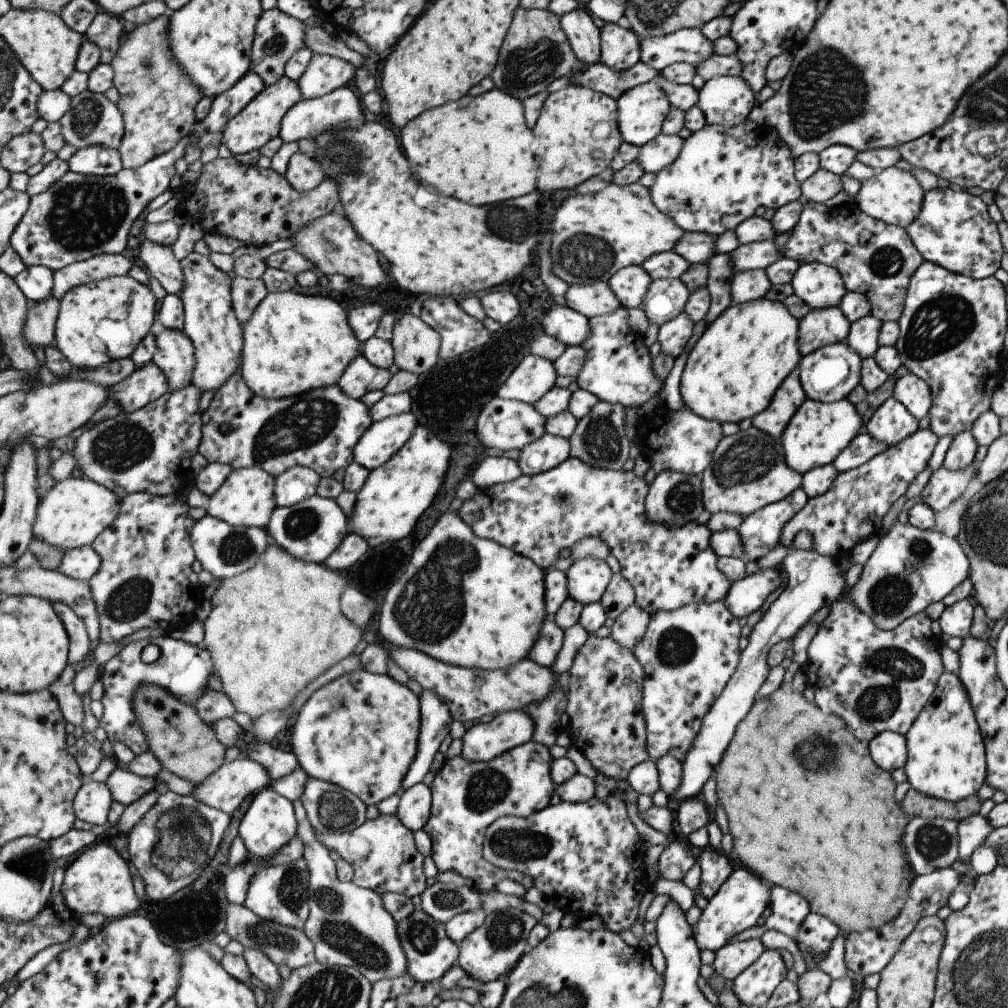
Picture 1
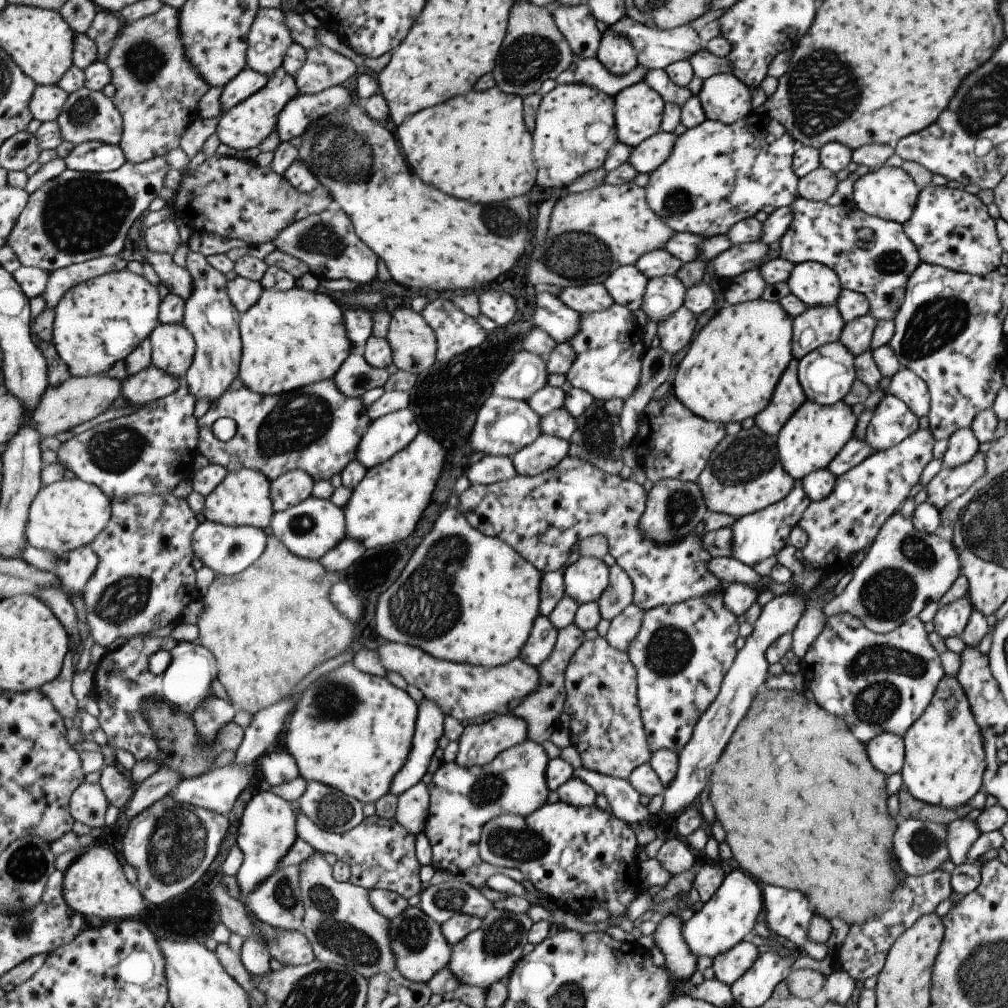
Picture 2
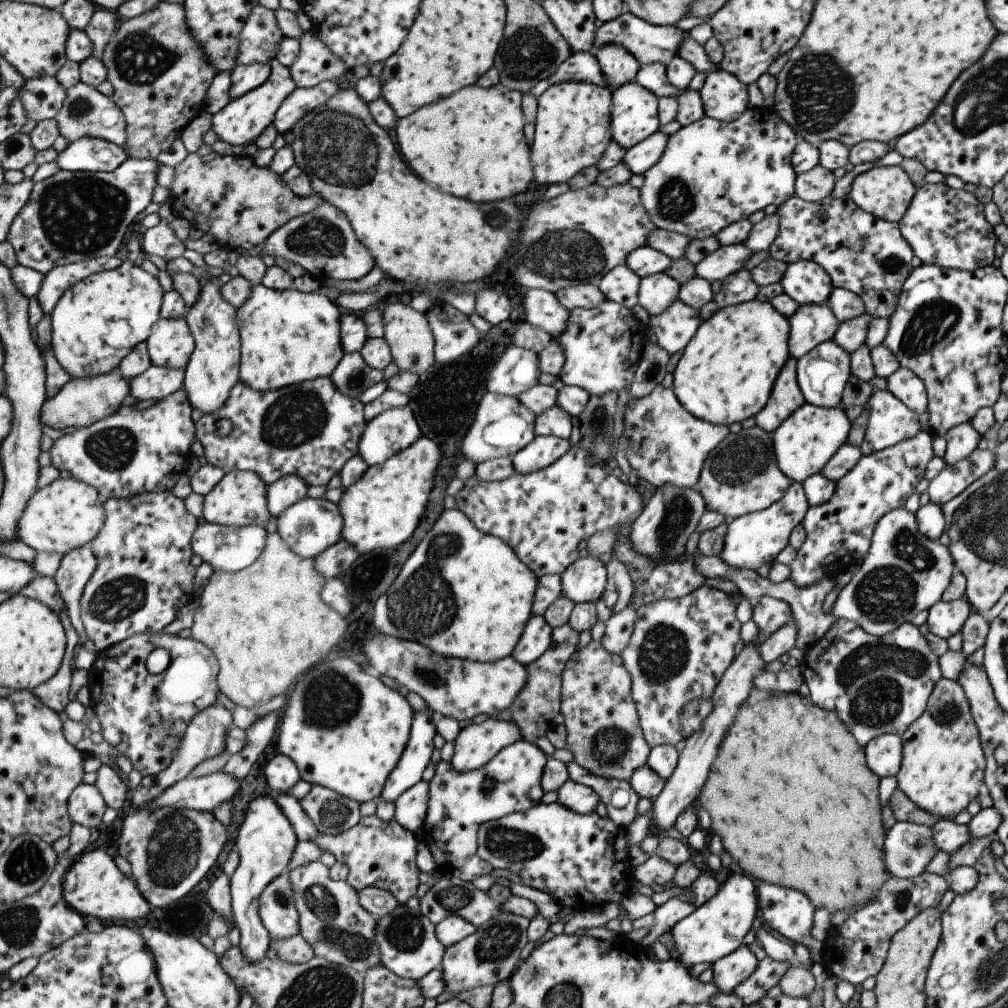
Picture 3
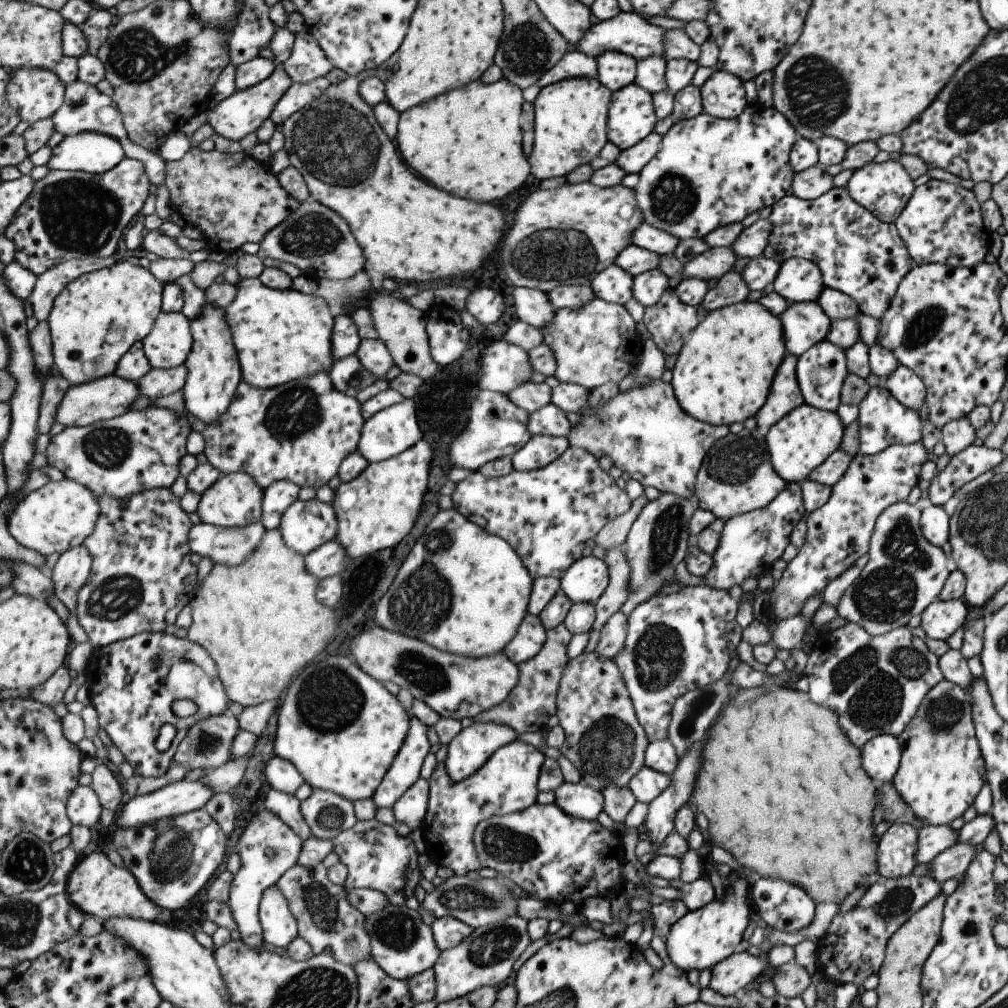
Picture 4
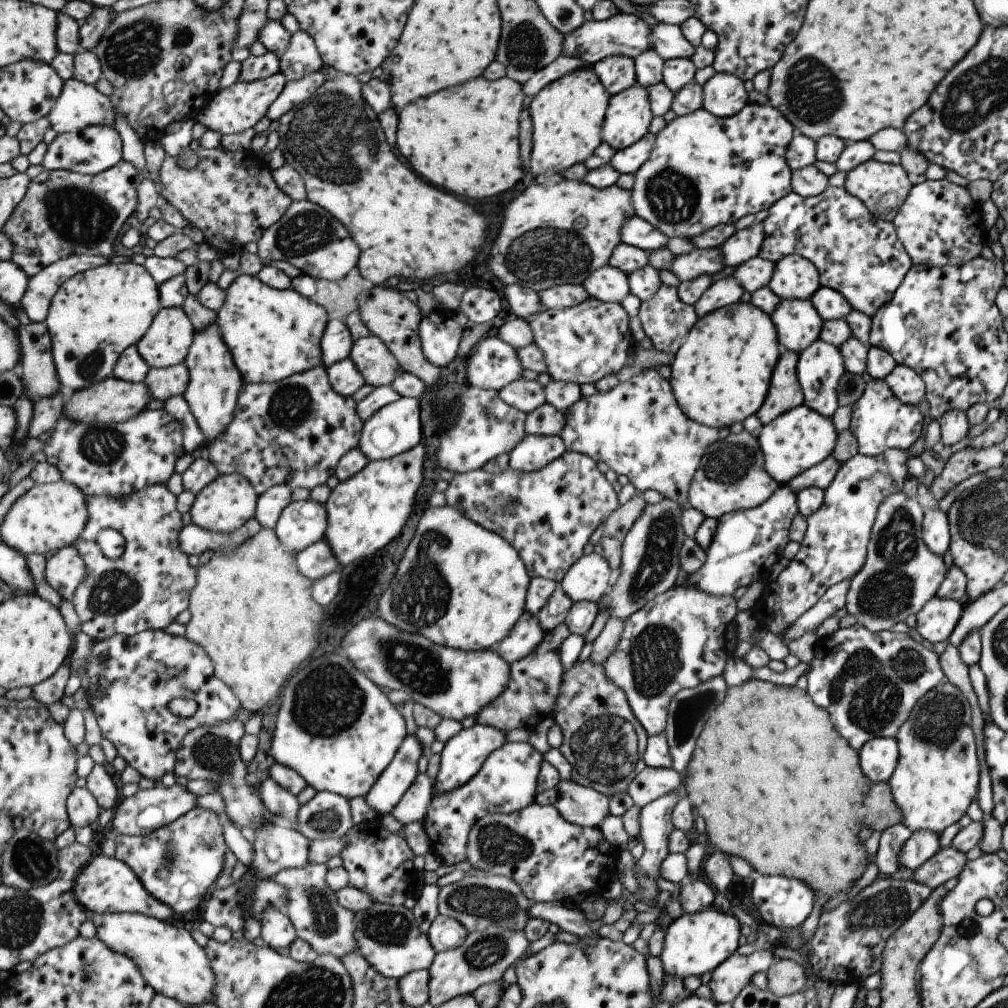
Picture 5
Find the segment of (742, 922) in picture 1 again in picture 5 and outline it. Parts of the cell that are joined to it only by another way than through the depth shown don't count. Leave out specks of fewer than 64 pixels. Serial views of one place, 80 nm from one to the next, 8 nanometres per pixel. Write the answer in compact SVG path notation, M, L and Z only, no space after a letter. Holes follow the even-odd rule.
M713 906L673 919L664 930L663 946L658 956L664 974L683 980L686 976L700 977L711 972L739 946L739 935L739 922L735 916Z

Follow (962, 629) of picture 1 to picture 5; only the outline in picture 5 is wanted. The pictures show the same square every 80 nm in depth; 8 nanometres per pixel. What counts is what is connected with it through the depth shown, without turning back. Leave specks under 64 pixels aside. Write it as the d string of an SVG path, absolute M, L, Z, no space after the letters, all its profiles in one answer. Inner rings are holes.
M933 595L915 614L915 626L923 642L945 642L958 624L964 603Z

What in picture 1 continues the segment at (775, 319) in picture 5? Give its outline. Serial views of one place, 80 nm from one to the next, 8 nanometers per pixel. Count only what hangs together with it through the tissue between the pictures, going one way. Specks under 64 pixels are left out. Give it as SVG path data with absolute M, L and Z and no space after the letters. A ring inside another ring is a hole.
M837 307L810 309L797 320L797 350L803 357L823 346L844 343L849 322Z

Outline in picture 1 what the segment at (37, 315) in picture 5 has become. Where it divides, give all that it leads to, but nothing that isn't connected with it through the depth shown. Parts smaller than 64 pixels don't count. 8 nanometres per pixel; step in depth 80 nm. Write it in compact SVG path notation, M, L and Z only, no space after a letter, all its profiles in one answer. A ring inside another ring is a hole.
M101 254L77 262L54 272L53 296L61 301L69 290L76 289L77 286L115 276L127 276L131 268L133 268L133 262L121 254Z

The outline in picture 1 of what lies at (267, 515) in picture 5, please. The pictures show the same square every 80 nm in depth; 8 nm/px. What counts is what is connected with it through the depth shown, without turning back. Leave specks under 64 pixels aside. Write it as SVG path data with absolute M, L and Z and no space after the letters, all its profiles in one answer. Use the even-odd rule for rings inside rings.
M305 466L287 470L276 478L276 502L279 508L291 507L317 494L321 476Z

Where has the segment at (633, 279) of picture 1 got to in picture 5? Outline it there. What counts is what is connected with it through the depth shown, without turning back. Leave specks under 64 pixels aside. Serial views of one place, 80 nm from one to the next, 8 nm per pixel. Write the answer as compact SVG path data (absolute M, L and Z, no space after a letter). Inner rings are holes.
M609 265L593 271L581 285L589 297L610 303L620 303L630 293L627 275Z

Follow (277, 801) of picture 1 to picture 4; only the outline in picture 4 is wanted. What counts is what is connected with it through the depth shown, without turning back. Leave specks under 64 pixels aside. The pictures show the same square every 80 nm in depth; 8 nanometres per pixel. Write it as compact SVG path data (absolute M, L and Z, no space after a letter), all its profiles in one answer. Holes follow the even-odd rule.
M265 807L263 812L255 809L247 818L244 831L236 847L241 858L241 866L234 876L228 902L238 924L240 938L247 946L261 949L267 945L264 928L260 921L262 894L270 886L277 885L285 872L298 864L304 842L291 826L271 809Z

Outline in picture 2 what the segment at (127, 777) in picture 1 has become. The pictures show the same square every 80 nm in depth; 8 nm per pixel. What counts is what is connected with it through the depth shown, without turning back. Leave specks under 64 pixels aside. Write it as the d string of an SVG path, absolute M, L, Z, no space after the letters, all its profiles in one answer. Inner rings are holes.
M105 766L99 782L107 794L110 804L118 809L125 809L135 796L140 785L127 778L117 766Z

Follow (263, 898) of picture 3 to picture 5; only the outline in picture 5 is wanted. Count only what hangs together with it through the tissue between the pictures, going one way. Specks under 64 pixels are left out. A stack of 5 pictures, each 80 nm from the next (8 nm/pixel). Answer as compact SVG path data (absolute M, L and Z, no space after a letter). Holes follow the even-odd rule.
M269 907L260 916L262 939L267 945L276 948L290 947L298 939L298 934L287 912Z

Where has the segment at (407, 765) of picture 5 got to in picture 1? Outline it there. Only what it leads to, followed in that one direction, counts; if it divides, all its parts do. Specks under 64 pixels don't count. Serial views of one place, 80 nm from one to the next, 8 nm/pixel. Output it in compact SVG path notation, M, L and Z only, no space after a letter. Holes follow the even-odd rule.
M422 690L419 696L420 704L420 733L419 745L413 762L409 764L401 790L422 782L428 772L439 745L449 733L449 724L452 718L449 716L447 704L437 698L433 692Z

